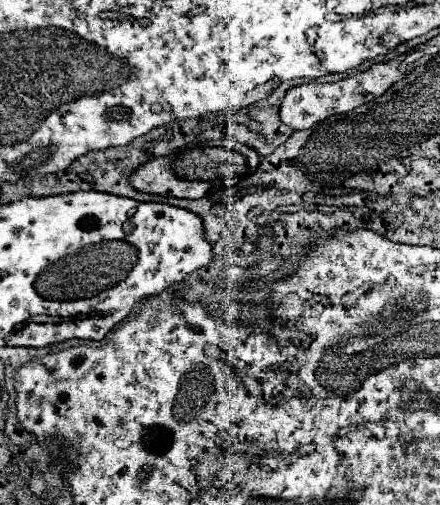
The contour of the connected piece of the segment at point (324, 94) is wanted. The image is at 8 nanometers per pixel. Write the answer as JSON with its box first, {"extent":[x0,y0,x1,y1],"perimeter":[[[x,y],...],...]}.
{"extent":[280,64,388,130],"perimeter":[[[372,64],[368,70],[358,72],[354,76],[348,76],[344,80],[332,82],[332,84],[322,84],[322,82],[300,84],[300,86],[294,86],[286,92],[282,106],[280,106],[280,118],[292,130],[306,130],[312,124],[322,122],[324,118],[328,118],[332,114],[346,114],[346,112],[358,108],[360,104],[370,102],[372,98],[380,96],[376,90],[384,90],[384,88],[388,88],[388,82],[386,82],[386,78],[382,82],[382,78],[378,74],[378,64],[376,64],[376,72],[374,72],[374,64]]]}

